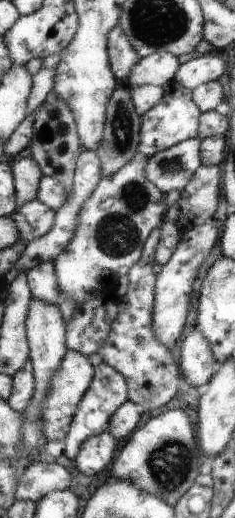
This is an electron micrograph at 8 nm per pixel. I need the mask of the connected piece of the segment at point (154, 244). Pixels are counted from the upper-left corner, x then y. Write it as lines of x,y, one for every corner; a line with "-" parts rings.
162,226
157,227
146,244
143,259
133,267
130,275
128,293
120,300
121,313
114,329
106,341
106,345
99,351
104,361
112,367
118,368
129,380
129,394
142,410
154,411
162,409
180,387
180,367
176,365
168,347
156,337
154,331
154,309
157,299
158,274
154,271
158,245
162,241

